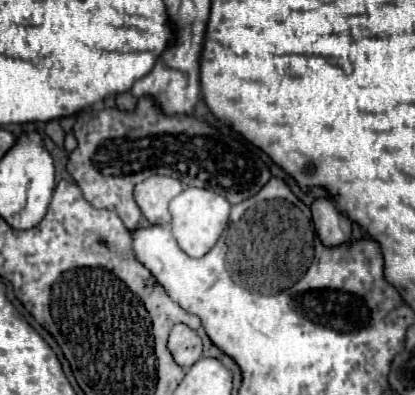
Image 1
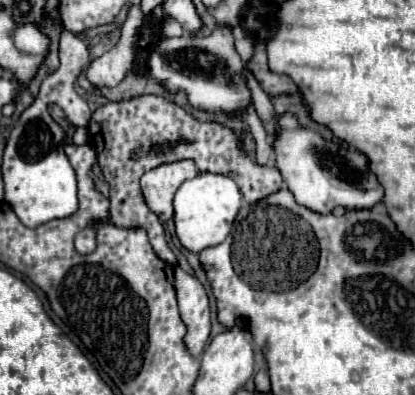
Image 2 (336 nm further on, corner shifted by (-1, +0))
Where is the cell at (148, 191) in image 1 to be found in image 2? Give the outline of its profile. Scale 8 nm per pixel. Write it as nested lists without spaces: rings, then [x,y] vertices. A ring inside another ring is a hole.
[[[175,161],[163,163],[141,177],[141,189],[145,201],[153,213],[159,215],[161,223],[173,217],[173,195],[179,185],[187,179],[193,179],[199,173],[193,161]]]

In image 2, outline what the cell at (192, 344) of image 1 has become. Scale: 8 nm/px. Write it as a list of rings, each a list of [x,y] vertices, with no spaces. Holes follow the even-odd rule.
[[[175,267],[175,291],[181,319],[187,325],[185,345],[191,351],[191,355],[199,357],[211,331],[211,311],[207,291],[197,277],[185,273],[181,267]]]

